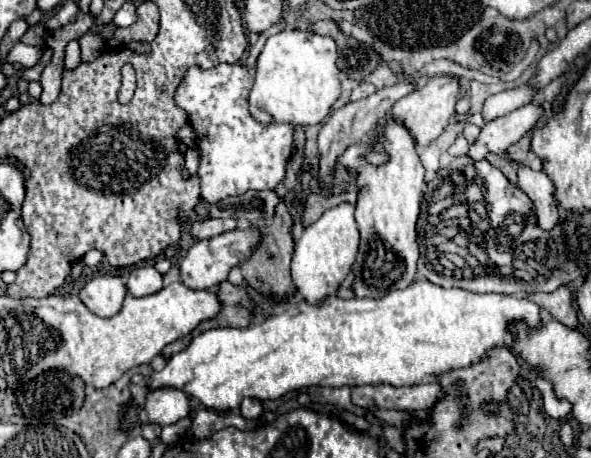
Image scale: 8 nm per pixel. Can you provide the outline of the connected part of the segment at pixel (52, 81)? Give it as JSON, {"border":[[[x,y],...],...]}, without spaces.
{"border":[[[48,40],[50,46],[56,46],[54,48],[54,56],[50,60],[50,64],[42,70],[42,76],[40,76],[40,84],[42,84],[42,94],[38,98],[40,104],[50,104],[58,98],[60,94],[60,80],[62,80],[62,58],[64,58],[64,44],[68,40]]]}

